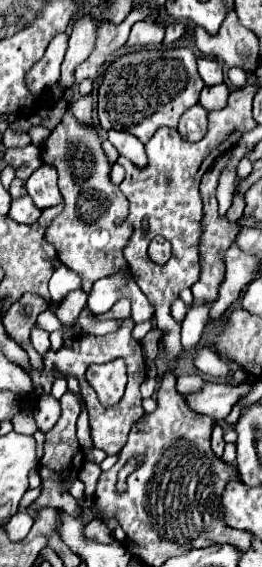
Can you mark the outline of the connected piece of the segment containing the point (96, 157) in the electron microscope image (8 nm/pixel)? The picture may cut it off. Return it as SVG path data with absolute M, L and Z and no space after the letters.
M70 113L62 117L62 123L54 131L34 125L30 127L28 135L32 145L40 147L44 163L56 165L58 187L66 199L64 211L50 223L44 239L46 243L54 245L60 263L80 275L82 289L88 293L96 279L108 277L118 269L126 269L122 249L132 235L132 225L126 221L128 199L110 181L110 161L102 151L96 131L84 129L84 125L80 125Z

